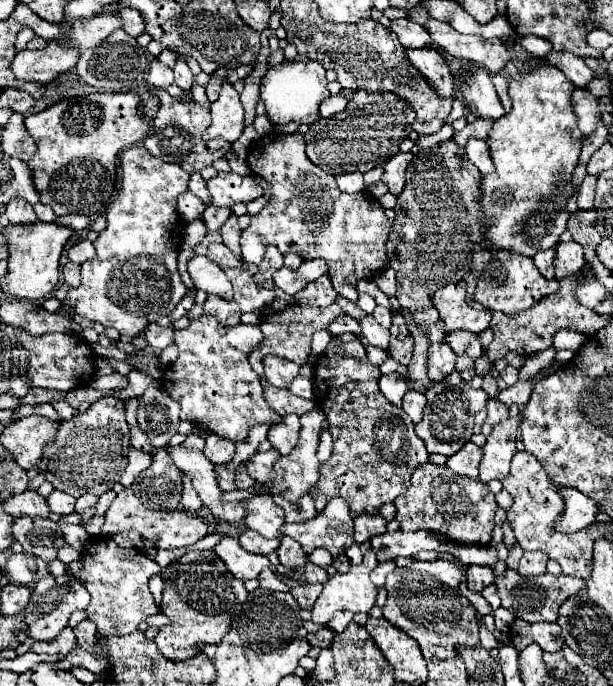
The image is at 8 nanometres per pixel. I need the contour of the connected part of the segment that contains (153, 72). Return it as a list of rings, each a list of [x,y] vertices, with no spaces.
[[[152,59],[152,61],[150,61],[148,85],[152,85],[152,87],[162,87],[162,89],[166,89],[170,95],[184,97],[184,91],[178,89],[178,85],[174,83],[174,73],[172,73],[172,69],[170,69],[168,65],[160,63],[158,59]]]

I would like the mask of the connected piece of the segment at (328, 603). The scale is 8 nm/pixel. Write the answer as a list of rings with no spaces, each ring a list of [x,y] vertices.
[[[372,549],[364,555],[362,565],[352,565],[348,573],[336,573],[324,583],[320,597],[312,607],[312,621],[326,625],[336,611],[368,613],[376,603],[376,589],[370,581],[372,569],[378,565]]]

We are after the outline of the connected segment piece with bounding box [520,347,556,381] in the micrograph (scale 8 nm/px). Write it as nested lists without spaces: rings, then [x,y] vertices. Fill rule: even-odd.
[[[550,347],[550,349],[546,349],[546,351],[540,351],[540,353],[534,353],[527,356],[524,367],[520,369],[520,381],[530,379],[530,377],[534,377],[540,369],[544,369],[546,365],[552,365],[554,357],[556,357],[556,349],[554,349],[554,347]]]

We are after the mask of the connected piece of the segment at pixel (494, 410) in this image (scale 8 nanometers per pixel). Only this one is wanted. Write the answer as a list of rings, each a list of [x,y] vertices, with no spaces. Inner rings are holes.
[[[490,399],[488,405],[486,405],[486,413],[488,415],[486,415],[484,423],[482,423],[482,435],[488,435],[498,421],[508,417],[508,407],[504,403],[500,403],[498,399]]]

